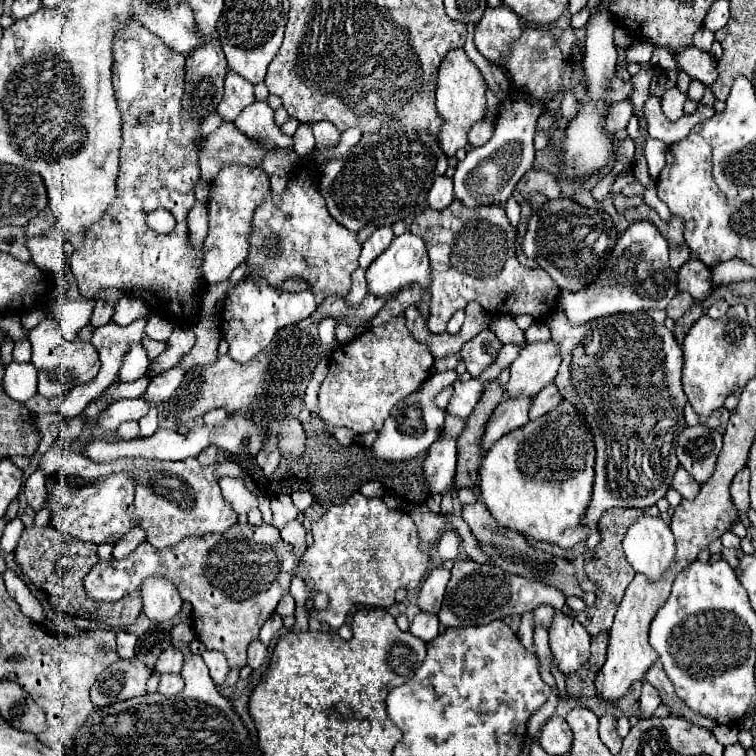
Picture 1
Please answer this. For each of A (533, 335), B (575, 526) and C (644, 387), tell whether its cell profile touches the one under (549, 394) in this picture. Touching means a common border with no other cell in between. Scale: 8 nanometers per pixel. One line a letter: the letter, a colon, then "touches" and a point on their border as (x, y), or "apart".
A: apart
B: touches (548, 412)
C: touches (559, 391)

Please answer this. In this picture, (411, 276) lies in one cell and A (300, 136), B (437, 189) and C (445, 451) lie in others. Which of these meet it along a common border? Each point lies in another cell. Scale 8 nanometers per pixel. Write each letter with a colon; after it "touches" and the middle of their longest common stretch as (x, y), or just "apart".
A: apart
B: apart
C: apart

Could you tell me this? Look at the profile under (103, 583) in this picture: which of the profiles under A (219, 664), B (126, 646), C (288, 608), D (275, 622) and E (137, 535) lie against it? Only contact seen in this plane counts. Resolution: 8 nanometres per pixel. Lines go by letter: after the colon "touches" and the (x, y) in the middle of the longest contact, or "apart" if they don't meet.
A: touches (223, 654)
B: apart
C: touches (279, 601)
D: touches (263, 625)
E: touches (130, 552)

